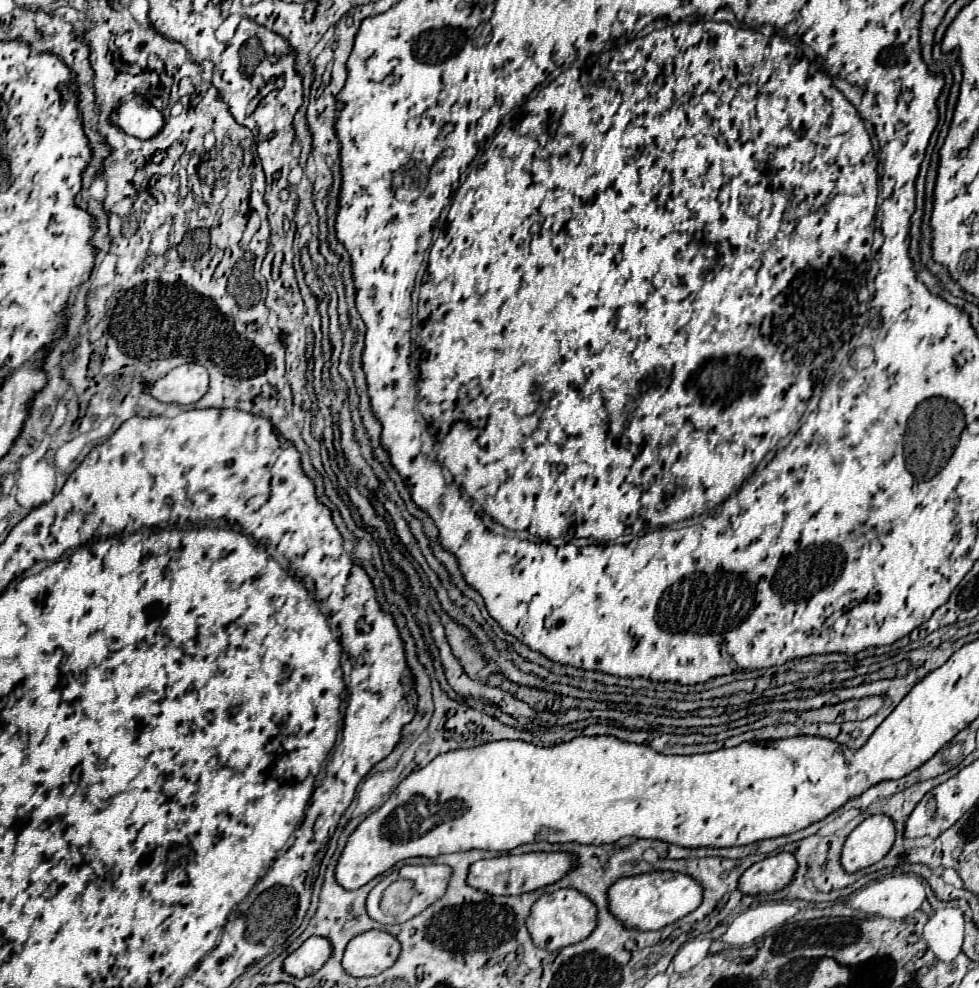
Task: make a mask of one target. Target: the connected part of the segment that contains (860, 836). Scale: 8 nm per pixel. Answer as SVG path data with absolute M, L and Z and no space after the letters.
M886 815L866 817L844 841L840 863L846 873L878 863L894 845L894 823Z

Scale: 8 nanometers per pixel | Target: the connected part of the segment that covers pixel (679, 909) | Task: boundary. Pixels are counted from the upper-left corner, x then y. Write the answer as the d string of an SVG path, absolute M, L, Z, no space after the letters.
M648 871L640 875L620 877L608 887L608 909L628 929L652 931L676 923L684 915L700 907L702 885L684 873L674 871Z

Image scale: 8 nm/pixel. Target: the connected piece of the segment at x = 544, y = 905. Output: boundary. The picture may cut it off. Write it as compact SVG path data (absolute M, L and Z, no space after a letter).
M558 889L552 893L544 893L530 909L528 921L526 921L528 933L536 947L556 951L568 945L574 945L578 941L584 941L596 927L596 907L594 903L584 897L576 889Z

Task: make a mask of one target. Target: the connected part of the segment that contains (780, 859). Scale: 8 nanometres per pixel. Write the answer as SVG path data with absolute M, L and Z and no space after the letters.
M778 853L760 863L754 863L740 877L740 893L744 895L776 893L794 879L796 865L798 863L790 853Z

